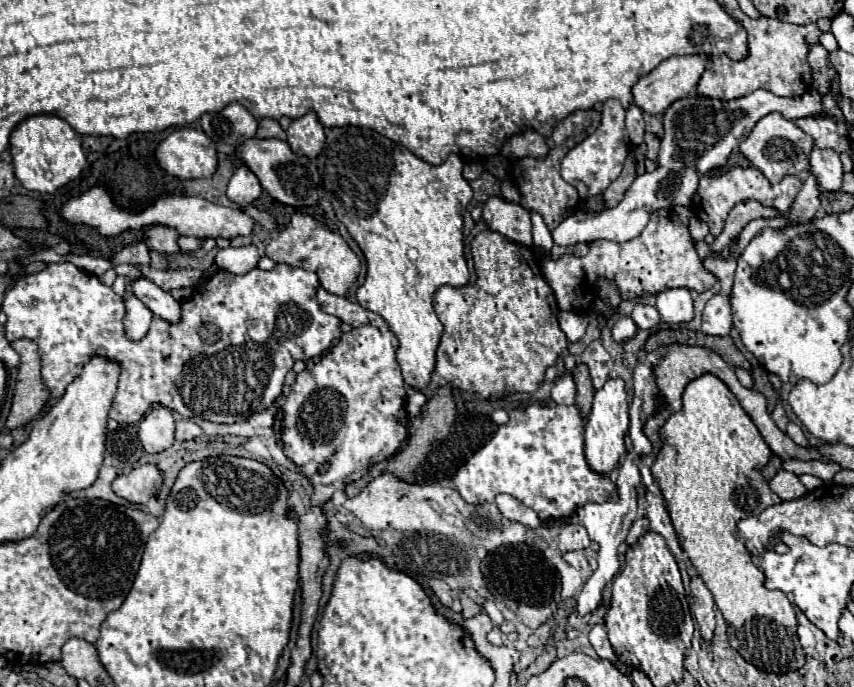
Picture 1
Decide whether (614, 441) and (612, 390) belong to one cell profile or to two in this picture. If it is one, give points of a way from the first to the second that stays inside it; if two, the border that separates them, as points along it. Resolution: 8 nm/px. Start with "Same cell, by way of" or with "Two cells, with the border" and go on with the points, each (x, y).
Same cell, by way of (605, 421)

